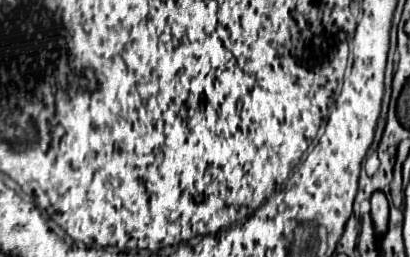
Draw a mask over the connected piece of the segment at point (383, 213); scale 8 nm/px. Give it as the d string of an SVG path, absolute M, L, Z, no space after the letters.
M377 191L371 197L371 219L373 219L373 229L375 229L375 237L381 237L387 233L387 219L389 219L389 205L387 205L387 197Z

